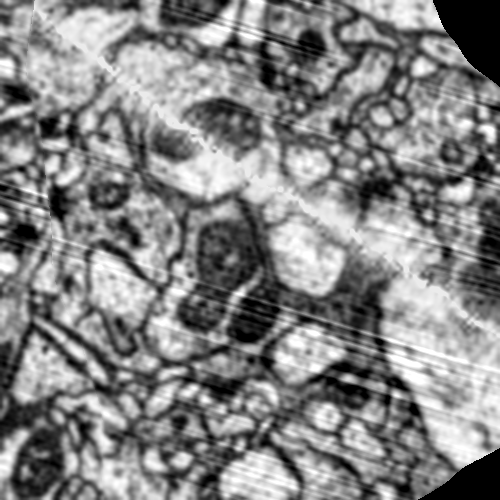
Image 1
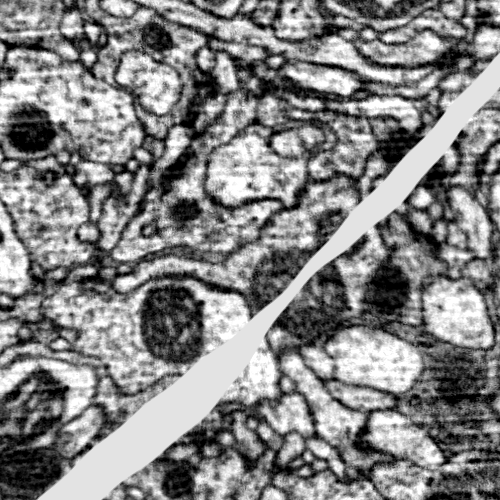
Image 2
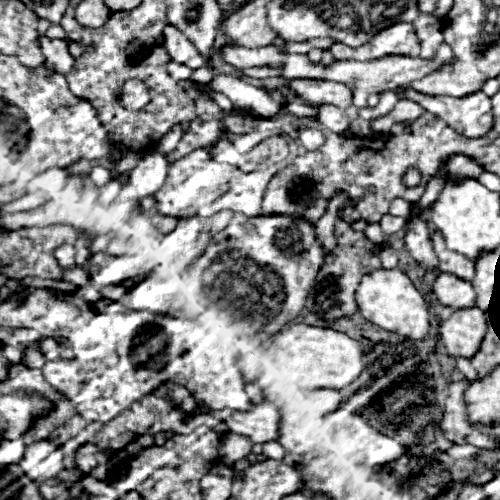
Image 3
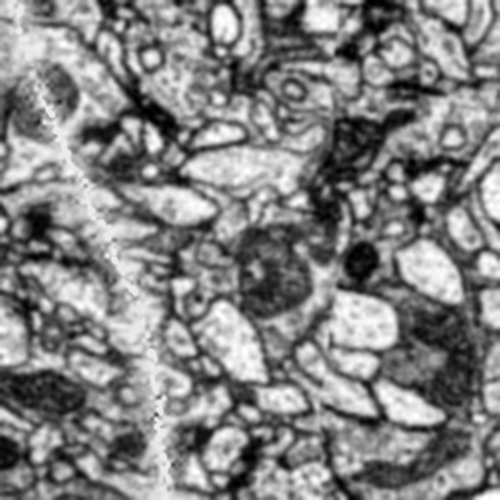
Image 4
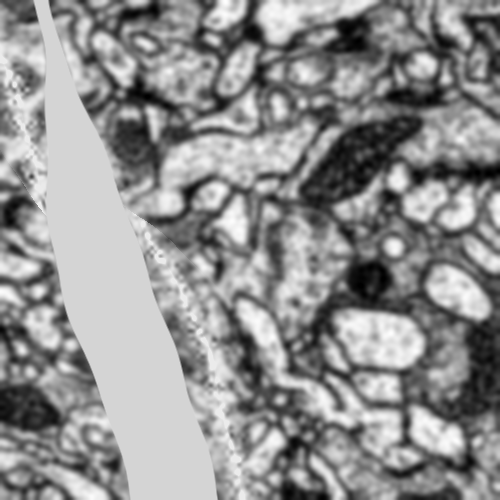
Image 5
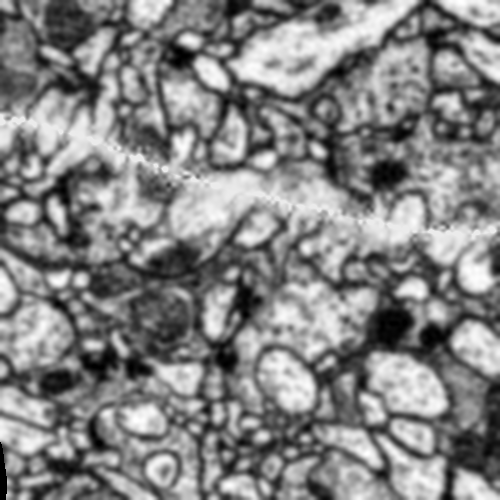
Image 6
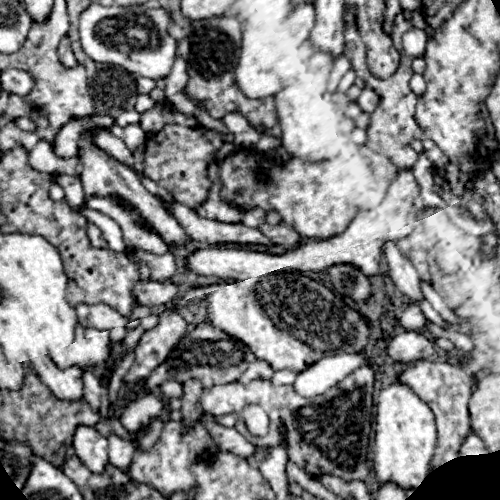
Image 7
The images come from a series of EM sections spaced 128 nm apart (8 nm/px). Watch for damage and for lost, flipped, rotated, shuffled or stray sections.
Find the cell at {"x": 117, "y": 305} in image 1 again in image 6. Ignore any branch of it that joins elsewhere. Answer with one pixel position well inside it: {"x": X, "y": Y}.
{"x": 195, "y": 226}

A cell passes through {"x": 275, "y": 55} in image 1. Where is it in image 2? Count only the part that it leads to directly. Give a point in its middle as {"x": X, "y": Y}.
{"x": 181, "y": 454}

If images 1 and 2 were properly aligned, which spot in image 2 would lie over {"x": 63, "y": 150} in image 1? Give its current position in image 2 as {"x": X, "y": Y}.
{"x": 117, "y": 196}

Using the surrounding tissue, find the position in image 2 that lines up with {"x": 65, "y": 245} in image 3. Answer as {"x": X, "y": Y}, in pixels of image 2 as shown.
{"x": 87, "y": 232}

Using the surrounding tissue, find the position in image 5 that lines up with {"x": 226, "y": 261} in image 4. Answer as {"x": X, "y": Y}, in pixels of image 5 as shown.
{"x": 236, "y": 244}

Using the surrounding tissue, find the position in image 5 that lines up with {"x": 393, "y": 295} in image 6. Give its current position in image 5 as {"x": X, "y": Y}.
{"x": 363, "y": 256}

